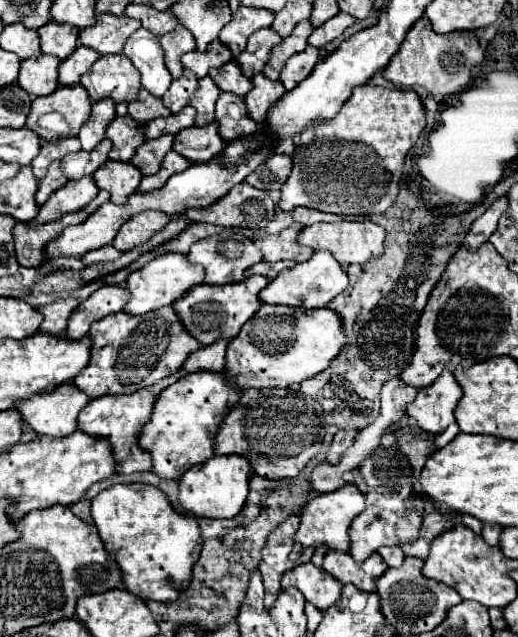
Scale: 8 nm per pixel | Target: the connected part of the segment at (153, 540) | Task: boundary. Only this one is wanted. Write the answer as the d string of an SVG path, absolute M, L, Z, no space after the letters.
M140 482L114 484L112 488L102 490L92 500L92 520L100 532L106 552L108 554L114 552L114 560L122 570L122 578L128 592L144 600L166 602L166 600L176 600L180 592L188 588L192 576L192 564L196 564L200 554L200 544L202 544L200 526L196 524L194 518L174 510L168 496L160 488L152 484L140 484Z

